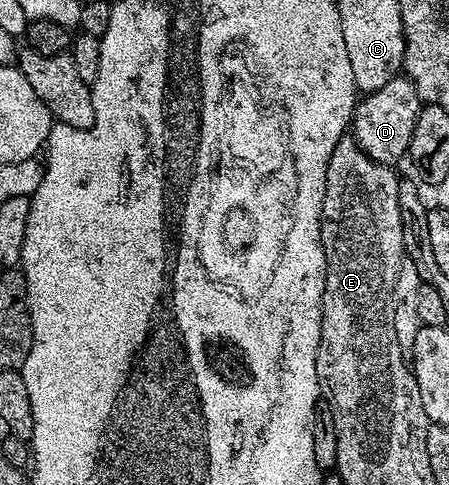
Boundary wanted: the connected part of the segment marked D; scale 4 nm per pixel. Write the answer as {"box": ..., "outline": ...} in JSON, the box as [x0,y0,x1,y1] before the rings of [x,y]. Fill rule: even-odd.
{"box":[352,76,424,167],"outline":[[[399,76],[388,80],[384,88],[369,91],[357,99],[352,119],[352,137],[366,155],[374,162],[393,167],[407,157],[412,140],[412,128],[416,128],[416,116],[424,103],[418,97],[412,80]],[[354,130],[354,131],[353,131]]]}

